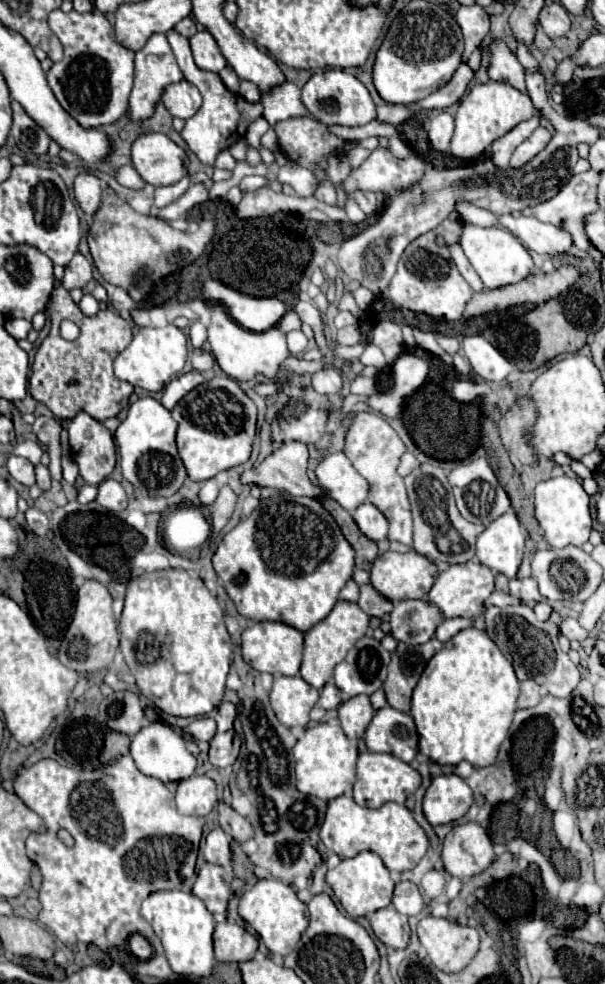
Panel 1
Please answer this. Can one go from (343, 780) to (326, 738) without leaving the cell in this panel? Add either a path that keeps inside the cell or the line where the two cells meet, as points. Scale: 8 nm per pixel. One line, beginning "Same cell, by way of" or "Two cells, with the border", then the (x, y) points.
Same cell, by way of (324, 758)

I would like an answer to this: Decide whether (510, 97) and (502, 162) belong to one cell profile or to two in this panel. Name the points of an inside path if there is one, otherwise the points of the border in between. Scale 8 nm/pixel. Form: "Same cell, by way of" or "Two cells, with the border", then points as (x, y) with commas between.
Two cells, with the border (488, 152), (495, 140), (504, 136), (517, 124), (532, 118), (536, 109)

